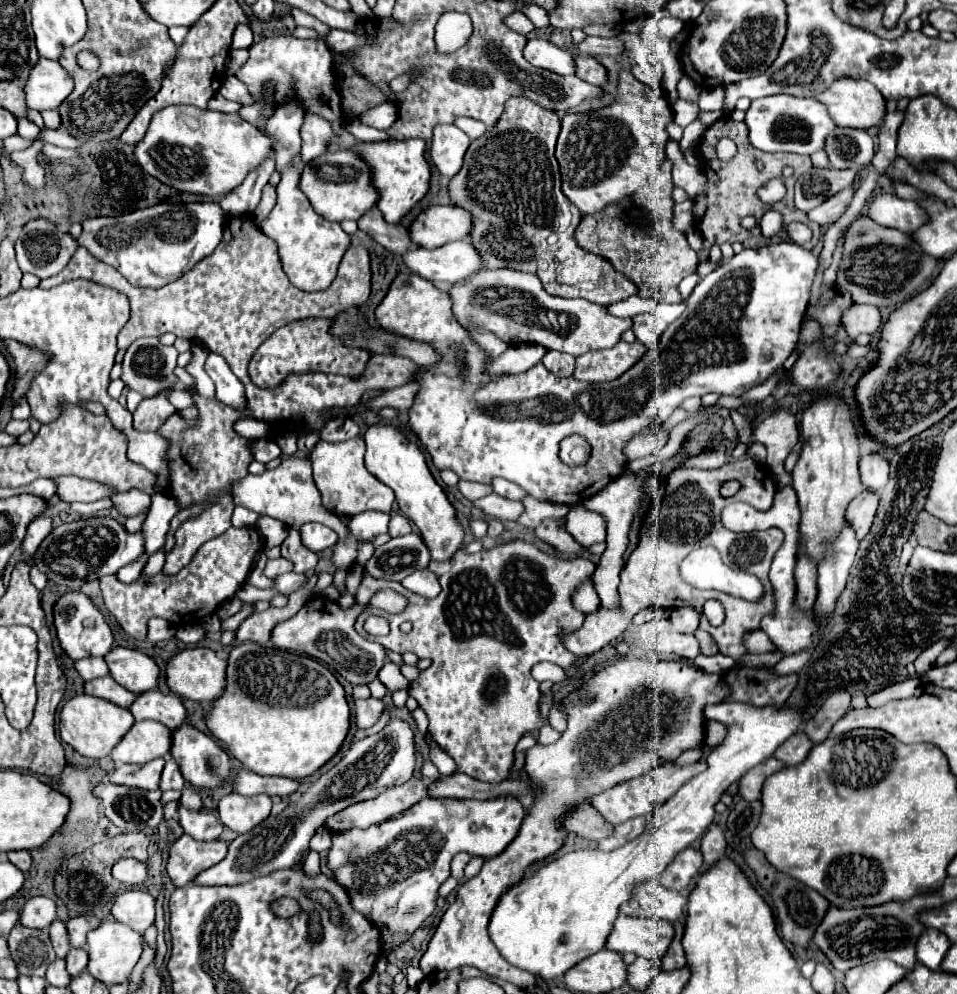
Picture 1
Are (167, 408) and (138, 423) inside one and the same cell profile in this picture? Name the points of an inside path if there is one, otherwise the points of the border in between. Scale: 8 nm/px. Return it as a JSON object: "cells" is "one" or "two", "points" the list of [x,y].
{"cells":"one","points":[[137,420]]}

